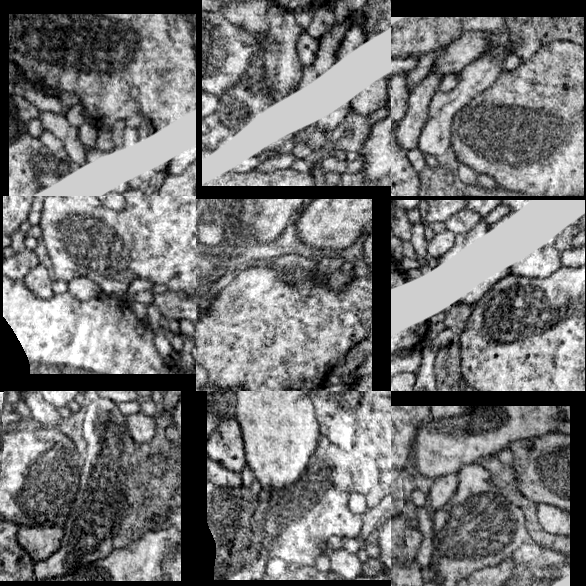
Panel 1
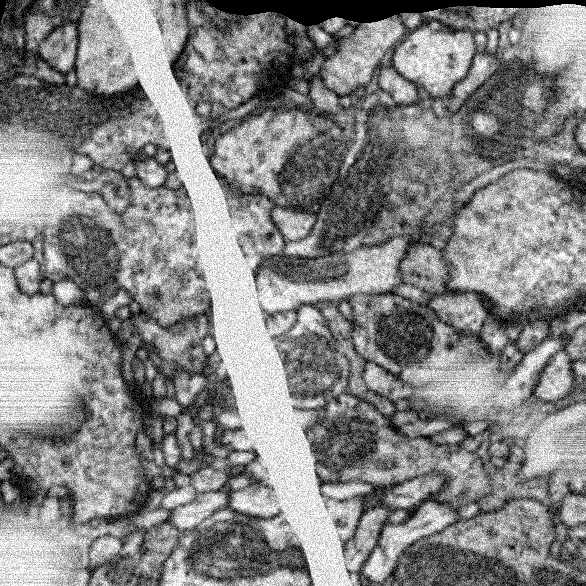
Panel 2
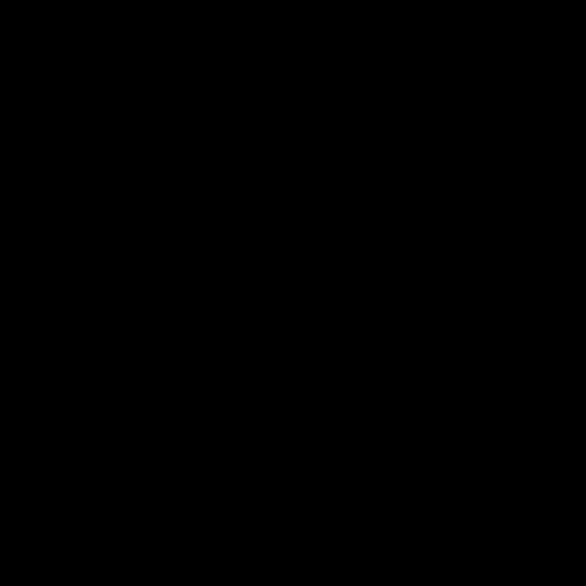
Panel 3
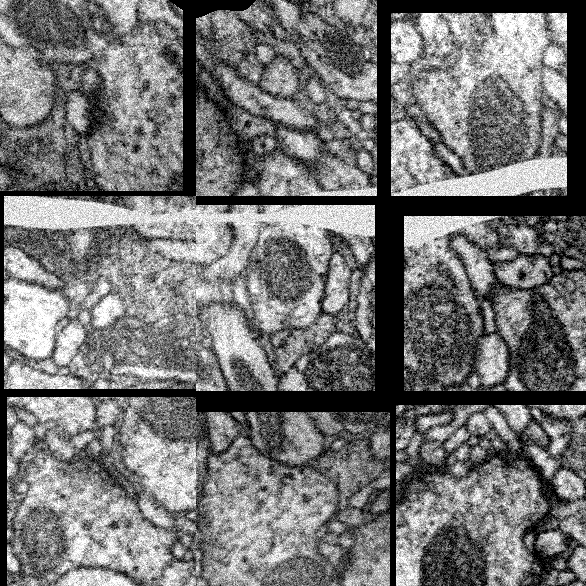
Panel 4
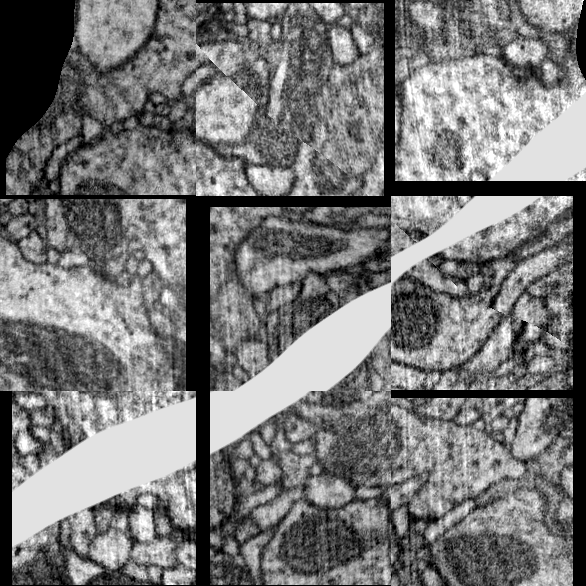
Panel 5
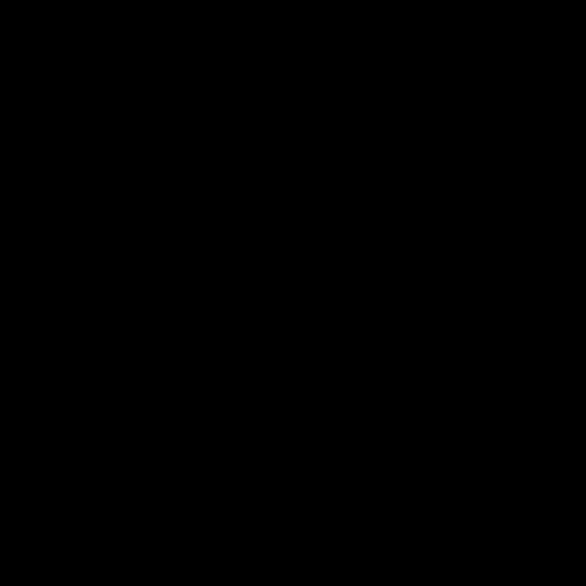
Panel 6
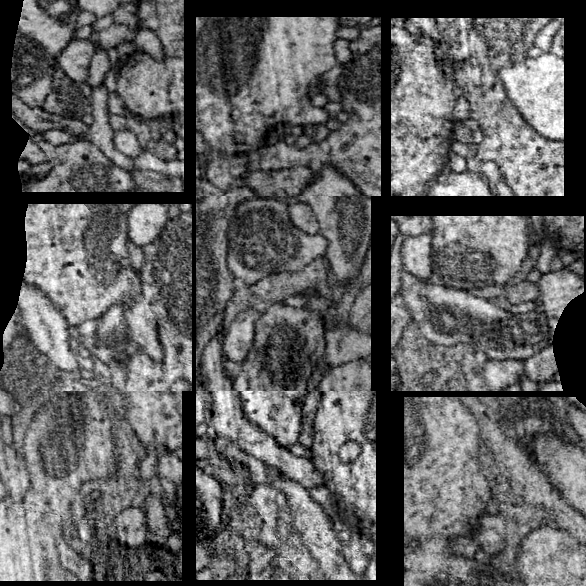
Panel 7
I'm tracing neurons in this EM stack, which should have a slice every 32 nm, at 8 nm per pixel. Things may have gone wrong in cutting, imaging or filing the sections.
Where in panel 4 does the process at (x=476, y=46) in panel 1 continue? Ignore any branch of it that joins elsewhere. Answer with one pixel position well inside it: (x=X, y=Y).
(x=479, y=267)

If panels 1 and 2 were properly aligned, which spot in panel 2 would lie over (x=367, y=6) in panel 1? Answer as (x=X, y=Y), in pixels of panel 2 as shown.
(x=579, y=333)

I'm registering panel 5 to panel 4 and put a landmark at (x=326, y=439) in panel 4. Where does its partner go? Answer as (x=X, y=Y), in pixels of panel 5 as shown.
(x=264, y=294)

